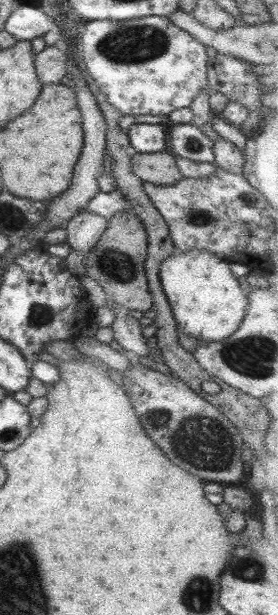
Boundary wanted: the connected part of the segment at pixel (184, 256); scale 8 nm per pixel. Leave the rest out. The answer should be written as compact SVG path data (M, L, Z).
M191 250L166 257L158 270L161 289L170 304L178 331L190 335L197 343L204 341L206 344L222 341L240 325L248 305L247 282L234 277L227 262L203 250Z

